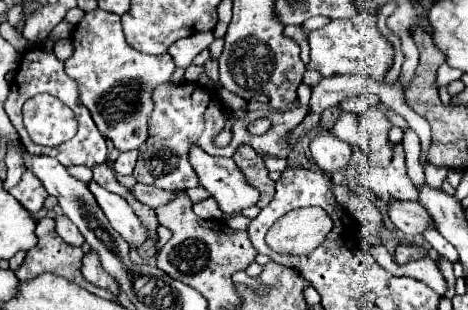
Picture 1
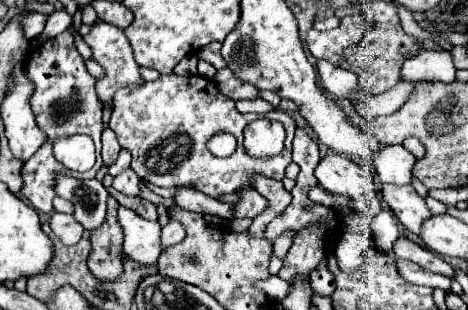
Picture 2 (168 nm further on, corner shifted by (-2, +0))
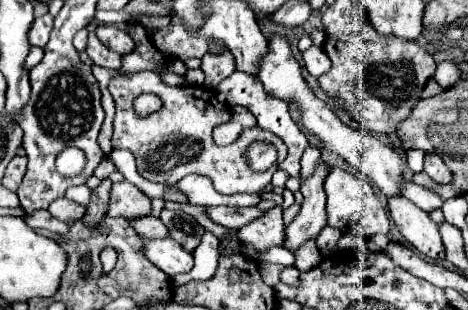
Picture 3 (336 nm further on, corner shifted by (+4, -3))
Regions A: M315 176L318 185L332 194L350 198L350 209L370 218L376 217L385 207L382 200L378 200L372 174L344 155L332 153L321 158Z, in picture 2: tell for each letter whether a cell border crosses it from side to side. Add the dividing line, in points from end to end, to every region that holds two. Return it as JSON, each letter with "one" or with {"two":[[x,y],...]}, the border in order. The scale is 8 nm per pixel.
{"A":"one"}

